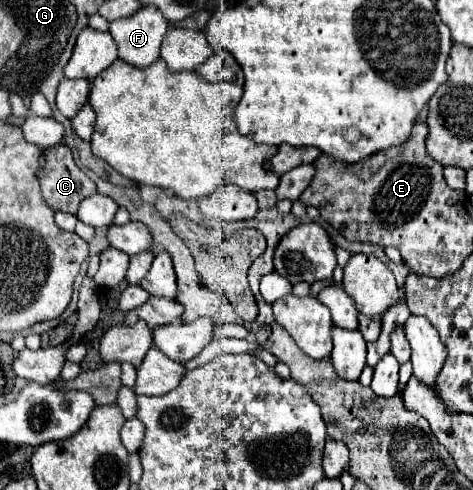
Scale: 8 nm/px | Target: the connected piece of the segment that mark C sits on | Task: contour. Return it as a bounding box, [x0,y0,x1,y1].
[38,144,96,214]

